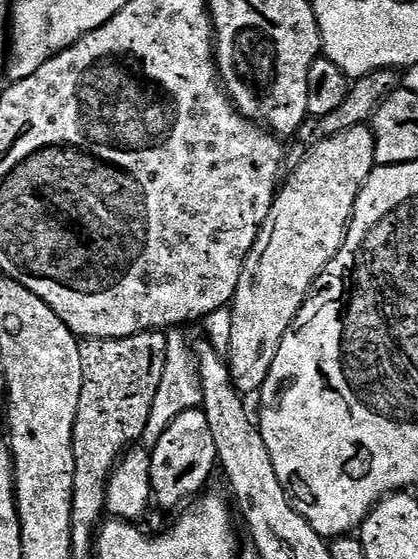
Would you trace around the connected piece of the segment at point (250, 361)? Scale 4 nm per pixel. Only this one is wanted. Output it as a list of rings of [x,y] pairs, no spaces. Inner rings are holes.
[[[366,125],[349,128],[332,138],[323,138],[310,147],[307,157],[286,175],[273,200],[273,208],[269,208],[267,223],[260,226],[253,248],[243,259],[241,280],[237,280],[237,292],[229,307],[233,316],[229,365],[231,379],[240,394],[250,396],[254,390],[255,393],[262,391],[285,332],[289,332],[303,303],[312,293],[315,281],[343,247],[351,215],[355,212],[355,201],[375,167],[375,132],[370,125]]]

